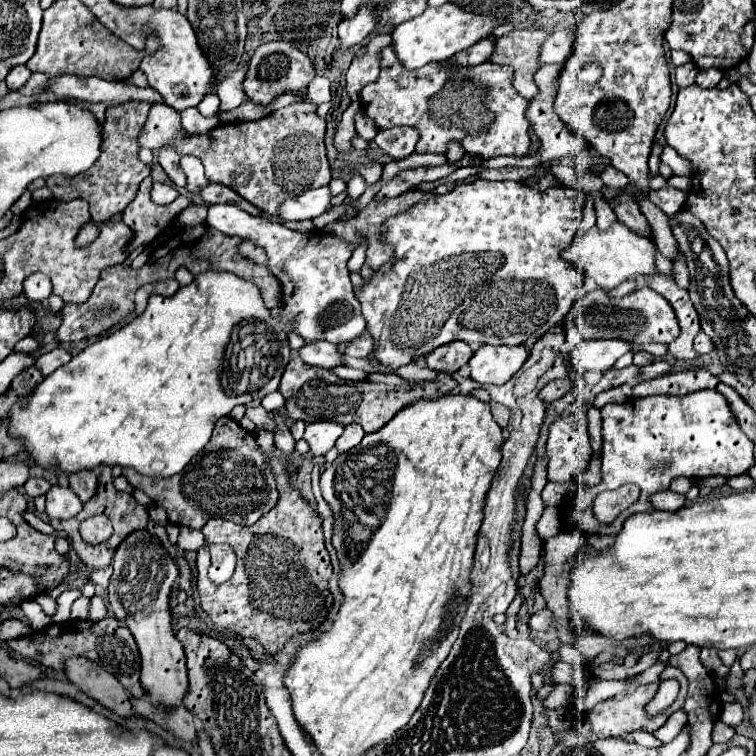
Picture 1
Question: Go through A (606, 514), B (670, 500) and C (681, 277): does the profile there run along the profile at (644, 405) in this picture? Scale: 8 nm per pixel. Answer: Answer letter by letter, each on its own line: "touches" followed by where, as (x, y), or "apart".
A: touches (623, 511)
B: touches (653, 494)
C: apart

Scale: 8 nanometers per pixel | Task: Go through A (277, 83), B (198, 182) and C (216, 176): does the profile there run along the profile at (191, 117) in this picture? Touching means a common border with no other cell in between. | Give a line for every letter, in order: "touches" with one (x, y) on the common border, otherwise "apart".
A: apart
B: apart
C: touches (206, 132)

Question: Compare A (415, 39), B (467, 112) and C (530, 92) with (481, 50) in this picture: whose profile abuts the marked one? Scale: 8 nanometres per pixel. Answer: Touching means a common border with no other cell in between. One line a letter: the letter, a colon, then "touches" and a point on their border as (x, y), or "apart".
A: touches (466, 48)
B: touches (466, 64)
C: touches (493, 51)

